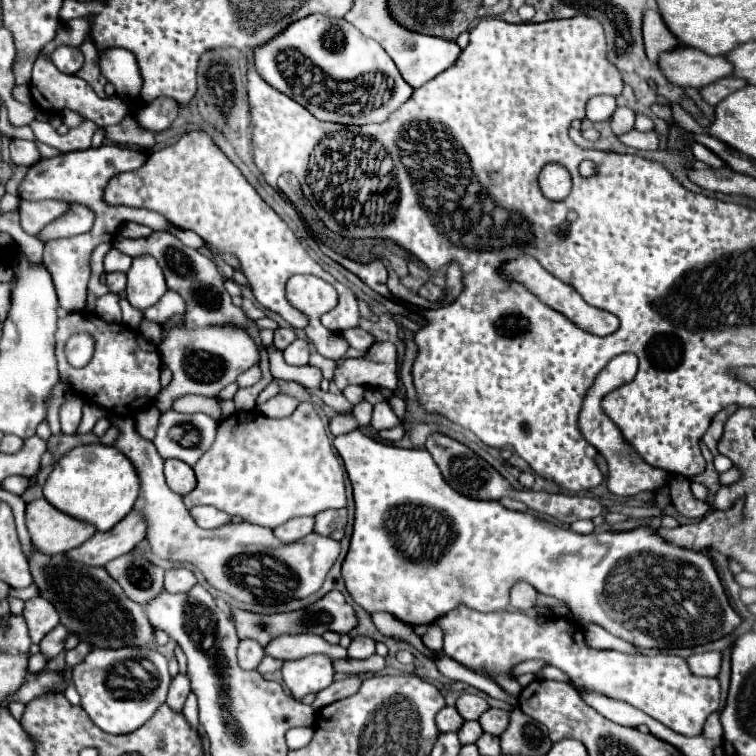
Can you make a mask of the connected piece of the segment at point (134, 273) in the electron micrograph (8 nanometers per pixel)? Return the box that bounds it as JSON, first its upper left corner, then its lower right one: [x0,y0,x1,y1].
[128,254,166,310]

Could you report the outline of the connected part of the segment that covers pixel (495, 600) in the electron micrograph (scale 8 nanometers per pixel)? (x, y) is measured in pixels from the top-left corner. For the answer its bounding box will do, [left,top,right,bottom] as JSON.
[334,430,740,648]

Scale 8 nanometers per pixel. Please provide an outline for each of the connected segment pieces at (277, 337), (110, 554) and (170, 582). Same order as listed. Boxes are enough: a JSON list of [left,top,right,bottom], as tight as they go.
[[274,328,296,350],[68,510,148,566],[164,568,196,592]]

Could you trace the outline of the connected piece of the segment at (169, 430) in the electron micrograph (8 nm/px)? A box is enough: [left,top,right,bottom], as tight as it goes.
[152,410,218,466]

